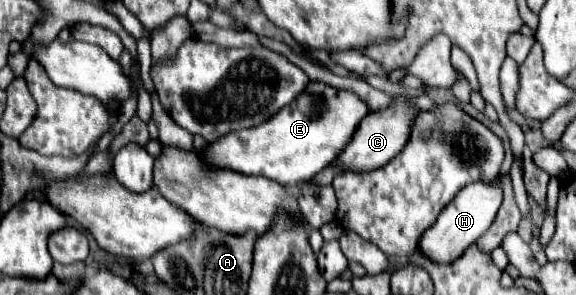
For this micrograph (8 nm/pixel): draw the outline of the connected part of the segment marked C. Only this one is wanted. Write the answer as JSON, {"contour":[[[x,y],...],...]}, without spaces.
{"contour":[[[393,103],[387,109],[381,111],[371,111],[361,119],[357,125],[355,133],[351,135],[351,141],[347,147],[339,153],[339,157],[333,161],[333,165],[341,171],[371,171],[373,167],[383,167],[383,163],[389,163],[407,143],[409,133],[411,133],[411,123],[415,117],[417,109],[405,105],[405,103]]]}

